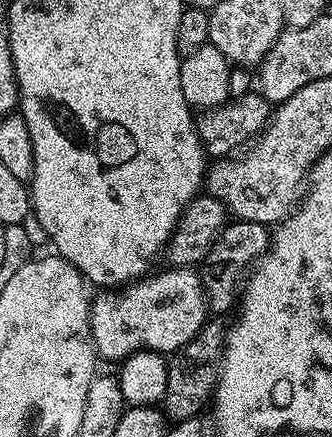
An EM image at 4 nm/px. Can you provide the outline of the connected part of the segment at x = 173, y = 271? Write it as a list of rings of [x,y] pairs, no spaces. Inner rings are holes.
[[[166,267],[163,273],[151,272],[128,285],[99,292],[90,310],[90,330],[94,336],[94,347],[99,358],[121,363],[132,353],[149,351],[173,355],[184,343],[188,343],[202,329],[208,320],[208,298],[199,270],[194,267]]]

